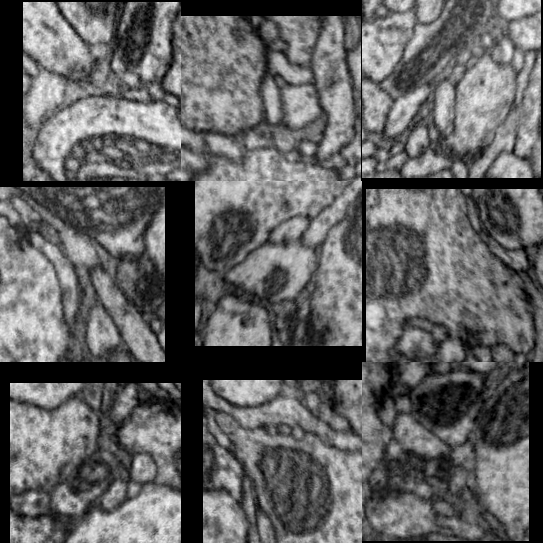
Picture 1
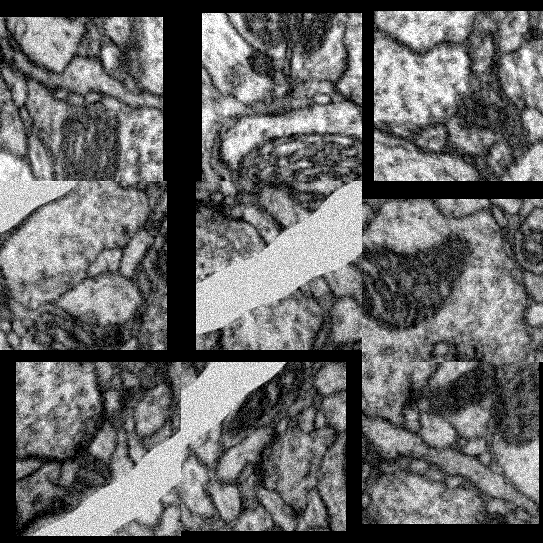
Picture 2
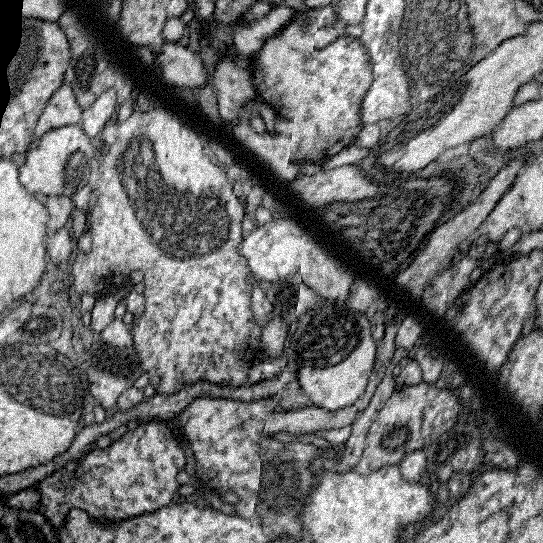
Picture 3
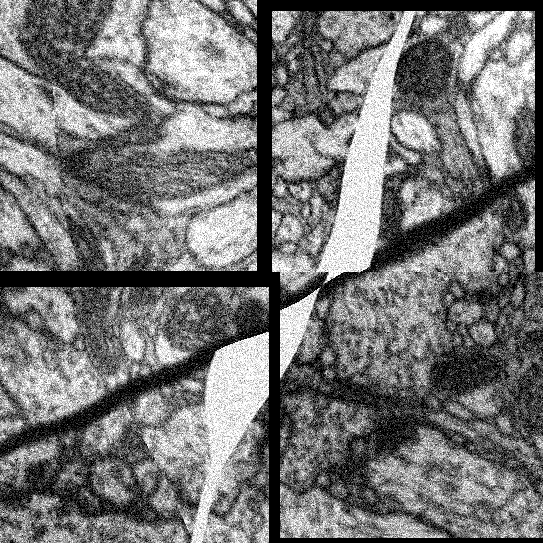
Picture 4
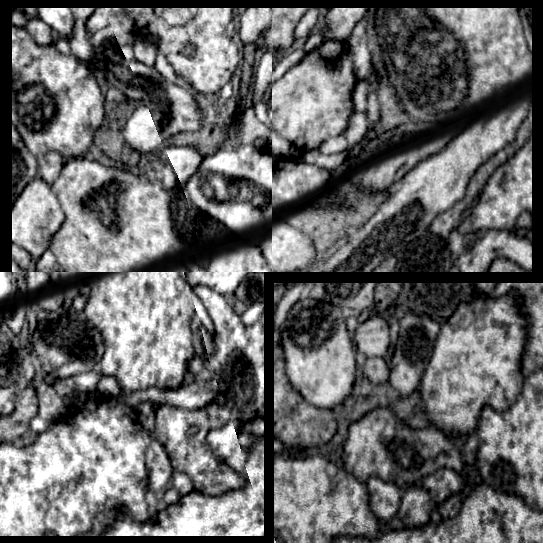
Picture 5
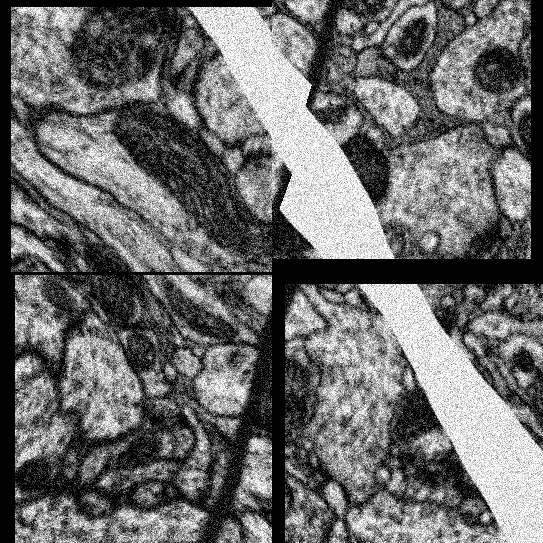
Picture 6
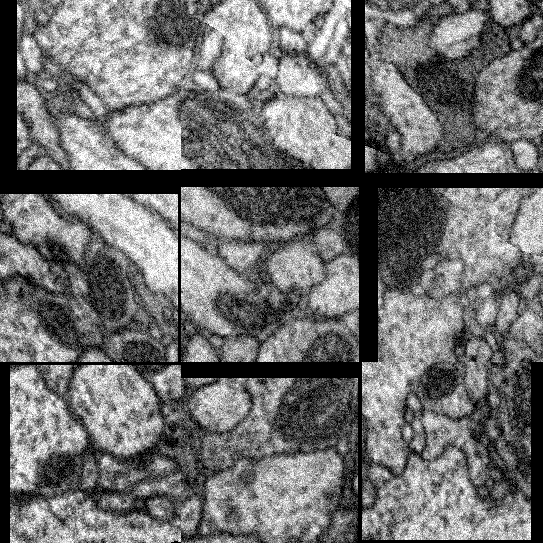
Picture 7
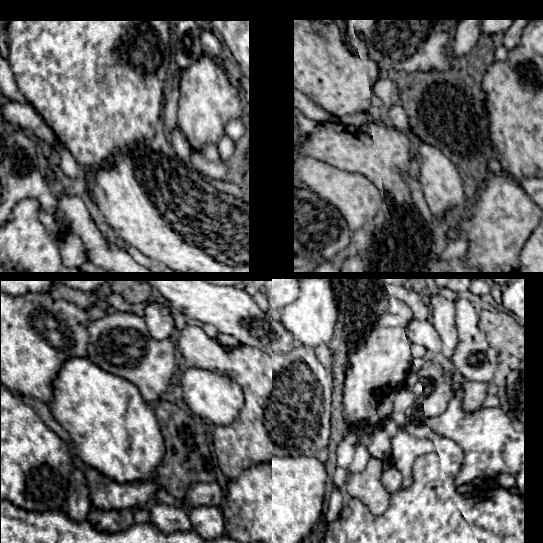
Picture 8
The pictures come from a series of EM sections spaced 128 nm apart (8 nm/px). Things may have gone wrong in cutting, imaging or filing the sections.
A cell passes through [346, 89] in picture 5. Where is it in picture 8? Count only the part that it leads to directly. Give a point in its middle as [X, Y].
[207, 96]

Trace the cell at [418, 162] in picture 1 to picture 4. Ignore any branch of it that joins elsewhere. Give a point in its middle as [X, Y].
[518, 128]

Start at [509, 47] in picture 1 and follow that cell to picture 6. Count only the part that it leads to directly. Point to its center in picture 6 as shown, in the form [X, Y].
[485, 5]

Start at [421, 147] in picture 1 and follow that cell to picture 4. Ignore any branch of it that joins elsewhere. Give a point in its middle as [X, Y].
[205, 166]

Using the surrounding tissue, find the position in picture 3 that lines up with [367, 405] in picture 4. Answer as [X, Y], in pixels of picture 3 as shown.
[195, 407]

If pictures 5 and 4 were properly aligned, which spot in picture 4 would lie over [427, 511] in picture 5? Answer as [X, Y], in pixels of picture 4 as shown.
[114, 498]

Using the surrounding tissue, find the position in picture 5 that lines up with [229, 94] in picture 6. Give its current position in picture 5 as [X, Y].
[315, 104]

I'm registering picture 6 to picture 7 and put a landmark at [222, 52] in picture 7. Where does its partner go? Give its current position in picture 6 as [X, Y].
[205, 87]

